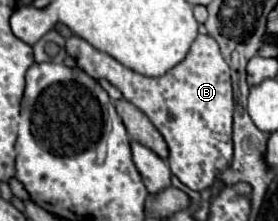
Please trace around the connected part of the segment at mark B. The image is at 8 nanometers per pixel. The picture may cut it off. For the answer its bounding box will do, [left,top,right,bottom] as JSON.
[66,35,234,191]

